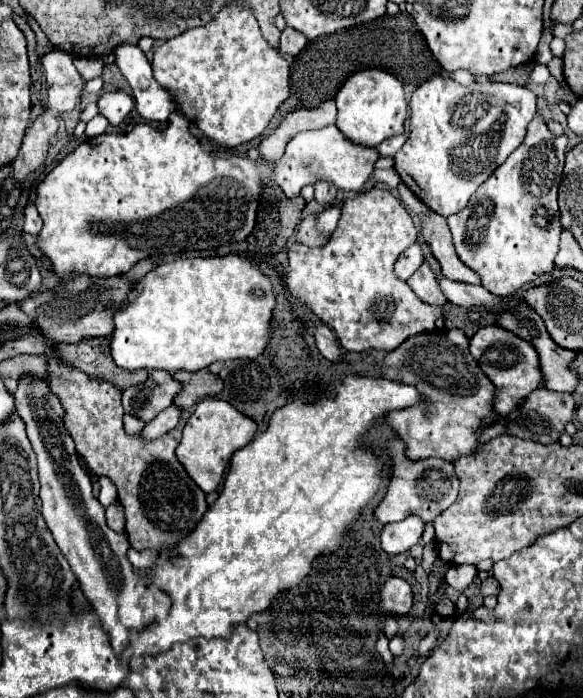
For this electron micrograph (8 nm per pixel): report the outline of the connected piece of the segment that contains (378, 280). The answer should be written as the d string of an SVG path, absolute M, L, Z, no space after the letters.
M370 188L358 196L346 198L342 204L336 232L324 246L310 248L304 244L292 244L288 250L288 278L286 286L290 294L308 306L330 330L334 330L338 342L346 350L382 350L390 352L402 344L408 336L420 332L432 332L436 320L442 318L442 308L424 304L406 282L392 274L396 258L416 242L416 226L404 206L384 188Z

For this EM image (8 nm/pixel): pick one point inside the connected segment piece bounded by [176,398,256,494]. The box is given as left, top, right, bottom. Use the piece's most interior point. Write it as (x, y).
(215, 431)

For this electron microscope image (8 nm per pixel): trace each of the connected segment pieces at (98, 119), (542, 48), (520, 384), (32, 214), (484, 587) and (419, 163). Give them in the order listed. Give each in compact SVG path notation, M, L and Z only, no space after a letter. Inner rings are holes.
M96 114L96 116L88 122L88 126L86 126L86 136L88 136L88 138L94 138L94 136L104 134L106 126L108 126L108 120L106 120L102 114Z
M543 30L542 36L537 48L537 53L535 56L535 61L540 64L548 64L552 60L553 55L550 50L550 43L553 39L552 32L548 30Z
M492 324L482 326L472 338L470 338L470 354L476 358L480 370L490 378L490 382L496 388L494 394L494 410L498 414L508 414L514 410L532 390L540 388L544 384L542 374L538 370L538 354L534 346L516 334Z
M28 204L28 206L24 208L24 232L28 232L28 234L38 234L40 228L42 228L42 218L40 218L36 206L34 206L34 204Z
M488 577L481 583L480 593L487 596L497 596L500 592L500 585L494 577Z
M434 76L414 90L410 112L410 136L394 156L396 172L426 206L450 216L462 210L476 188L522 144L526 126L536 114L536 94L516 84L460 86Z

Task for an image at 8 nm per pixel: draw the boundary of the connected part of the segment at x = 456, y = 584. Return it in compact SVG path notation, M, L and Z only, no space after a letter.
M450 566L450 570L446 572L444 578L446 578L448 586L462 592L464 588L468 588L474 582L476 576L478 576L476 566Z

